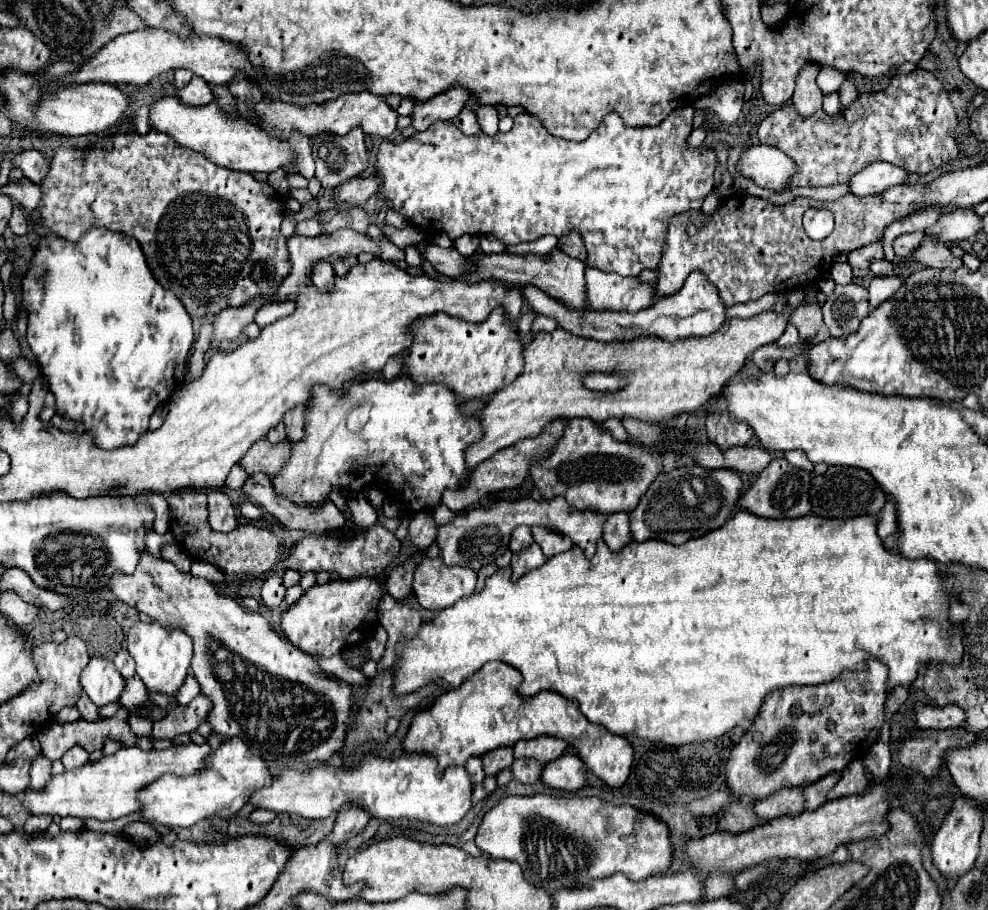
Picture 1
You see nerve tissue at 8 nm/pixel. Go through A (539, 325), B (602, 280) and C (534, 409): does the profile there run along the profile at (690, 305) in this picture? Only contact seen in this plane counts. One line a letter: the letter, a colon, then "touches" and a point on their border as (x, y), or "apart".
A: touches (549, 317)
B: touches (624, 311)
C: touches (639, 334)

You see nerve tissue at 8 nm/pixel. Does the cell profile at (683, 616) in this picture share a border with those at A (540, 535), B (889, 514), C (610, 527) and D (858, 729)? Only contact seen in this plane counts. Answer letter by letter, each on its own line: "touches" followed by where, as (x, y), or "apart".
A: touches (561, 552)
B: touches (876, 531)
C: touches (611, 548)
D: touches (829, 680)

